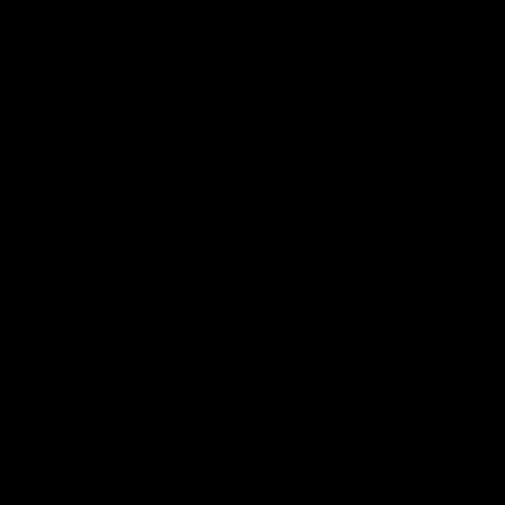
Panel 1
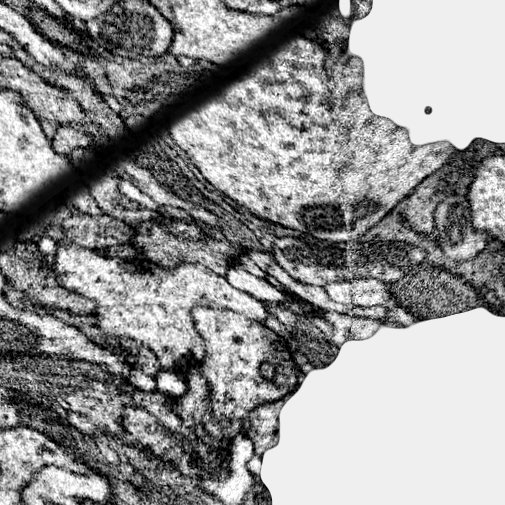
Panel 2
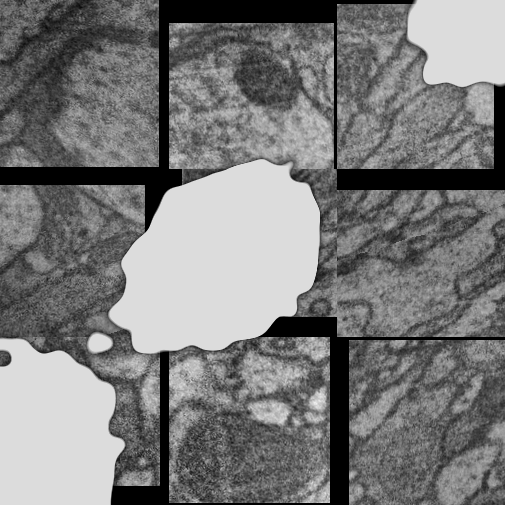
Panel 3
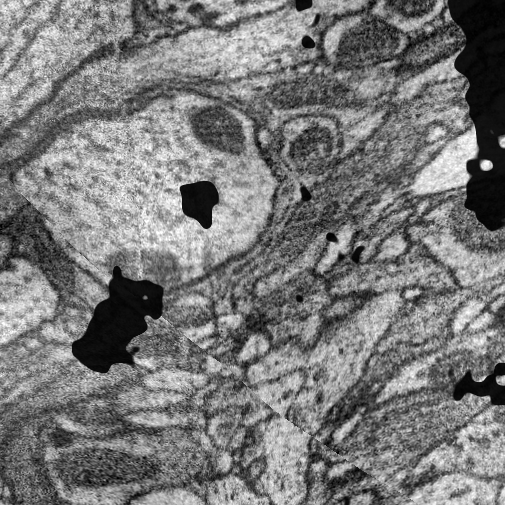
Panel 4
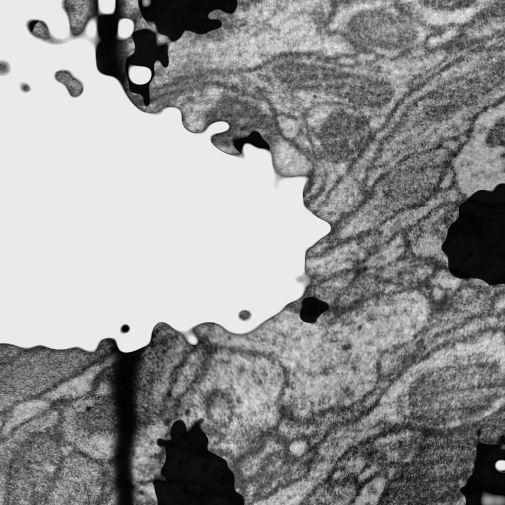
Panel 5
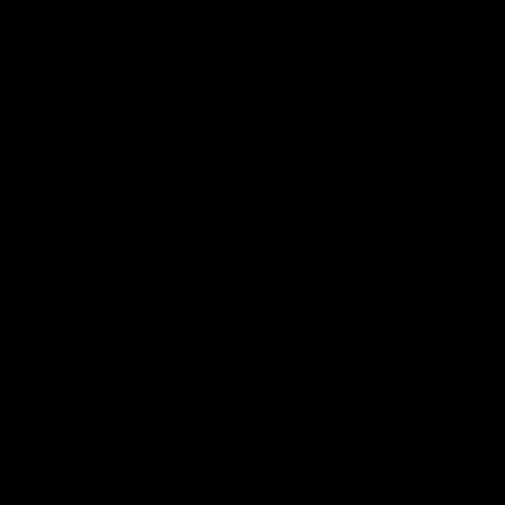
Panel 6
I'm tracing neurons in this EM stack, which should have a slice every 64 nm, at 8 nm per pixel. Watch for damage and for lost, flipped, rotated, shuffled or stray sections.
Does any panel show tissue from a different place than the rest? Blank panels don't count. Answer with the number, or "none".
none

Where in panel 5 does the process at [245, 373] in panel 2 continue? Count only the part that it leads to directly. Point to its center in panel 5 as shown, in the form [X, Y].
[252, 390]

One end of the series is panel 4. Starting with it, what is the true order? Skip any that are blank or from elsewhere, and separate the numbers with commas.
4, 2, 3, 5

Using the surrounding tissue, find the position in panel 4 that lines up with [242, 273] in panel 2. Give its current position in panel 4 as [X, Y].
[255, 340]

